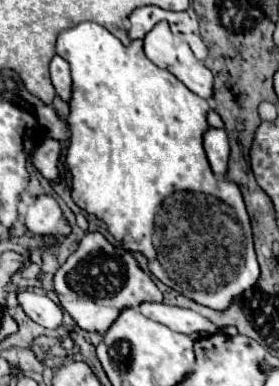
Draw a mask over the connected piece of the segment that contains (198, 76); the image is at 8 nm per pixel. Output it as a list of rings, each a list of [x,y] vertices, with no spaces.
[[[159,22],[145,36],[145,54],[147,58],[159,66],[175,74],[191,92],[209,100],[213,96],[213,74],[209,68],[199,62],[191,48],[177,40],[165,22]]]

